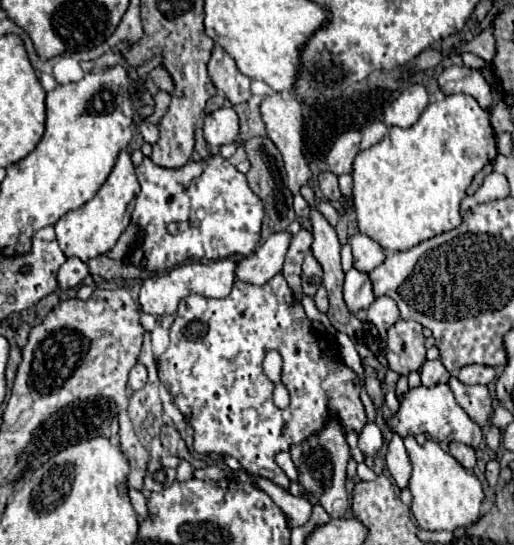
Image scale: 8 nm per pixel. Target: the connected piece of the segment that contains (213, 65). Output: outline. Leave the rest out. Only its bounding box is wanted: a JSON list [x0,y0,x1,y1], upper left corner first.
[208,45,252,105]

